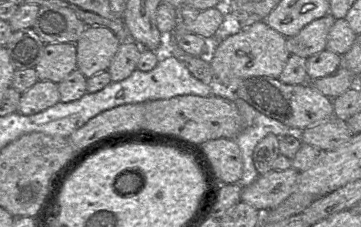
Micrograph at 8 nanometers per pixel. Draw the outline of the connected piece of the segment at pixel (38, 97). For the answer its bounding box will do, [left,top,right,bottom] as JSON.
[18,80,60,115]

